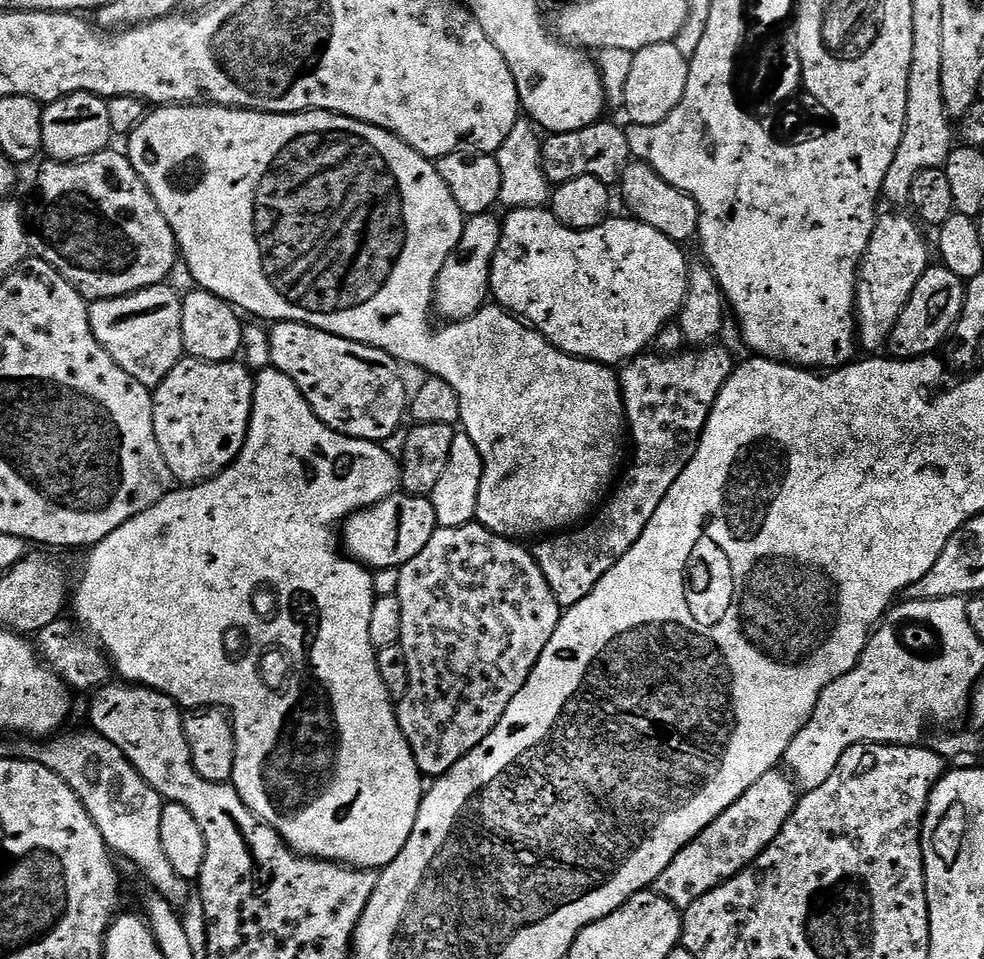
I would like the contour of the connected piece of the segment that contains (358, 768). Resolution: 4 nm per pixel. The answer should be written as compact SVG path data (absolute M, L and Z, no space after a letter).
M269 366L263 370L257 371L254 376L254 383L256 389L252 395L252 417L248 419L248 437L242 446L242 450L236 455L236 461L234 461L229 468L223 468L212 480L204 480L201 484L180 486L175 490L169 490L157 504L150 506L134 518L122 522L122 526L118 526L118 530L114 530L114 534L102 538L102 542L95 544L91 551L87 553L87 556L89 555L88 561L84 564L84 573L81 574L80 581L78 581L77 584L75 581L74 591L70 596L70 608L76 611L74 616L80 627L91 633L98 641L100 647L107 652L108 659L112 661L115 675L119 677L121 681L152 688L155 692L167 692L171 695L172 699L181 706L187 706L188 708L219 706L230 713L232 729L236 731L236 761L234 762L231 783L234 785L236 793L242 798L242 802L245 806L248 807L263 824L268 824L274 829L276 833L284 839L284 843L287 844L297 856L313 856L315 860L332 860L336 864L347 864L349 868L371 868L373 870L379 870L385 868L390 862L394 862L394 858L398 858L398 854L402 854L402 846L406 846L406 842L410 838L410 830L414 830L414 822L418 818L420 804L424 801L426 780L421 773L420 767L414 762L410 746L398 726L394 700L389 696L386 686L383 685L382 677L376 665L377 649L373 648L370 642L370 610L374 606L374 602L377 598L374 592L374 586L372 585L373 573L369 571L365 565L361 564L359 560L353 560L344 554L339 556L339 554L336 553L336 540L338 544L338 529L341 527L342 522L347 521L349 516L354 515L355 512L361 512L363 508L385 500L387 496L397 495L398 489L400 488L400 474L402 468L398 460L387 453L383 443L375 440L350 438L349 436L344 436L340 432L335 432L326 427L314 414L314 410L306 402L306 398L303 394L298 390L298 386L294 386L294 382L290 378L286 378L286 374L282 374L277 368Z

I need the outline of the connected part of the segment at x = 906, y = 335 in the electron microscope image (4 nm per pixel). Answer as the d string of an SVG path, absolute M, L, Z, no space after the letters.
M928 267L922 278L918 278L918 286L914 286L914 294L910 294L902 314L898 314L898 322L886 345L887 355L898 360L933 355L948 339L962 314L964 285L965 281L960 280L958 274L954 274L949 268Z

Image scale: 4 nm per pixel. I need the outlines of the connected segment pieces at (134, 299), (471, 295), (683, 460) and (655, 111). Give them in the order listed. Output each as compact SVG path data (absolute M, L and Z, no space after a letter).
M162 283L131 292L129 296L93 300L88 306L90 330L94 330L94 338L98 338L106 354L110 354L130 378L138 378L142 386L155 390L186 356L182 342L181 299L177 289Z
M483 212L465 219L458 246L454 246L452 253L442 262L442 268L438 270L438 276L434 282L432 302L435 315L439 319L441 316L441 321L468 320L475 312L485 307L490 296L488 282L492 259L496 256L500 241L501 227L501 217L499 215L496 217L496 214L492 212Z
M716 347L684 350L688 352L680 352L677 356L641 354L619 369L626 428L631 443L632 440L636 443L632 465L625 476L623 473L619 477L618 483L603 501L604 513L600 516L600 524L594 525L592 532L588 528L581 532L564 530L541 539L541 544L534 548L538 566L546 582L550 582L550 590L561 609L567 610L582 602L582 598L598 586L606 570L616 565L622 554L626 554L630 546L642 538L642 530L646 530L650 518L654 518L654 510L662 506L662 498L666 498L678 474L682 474L684 467L691 462L714 402L734 367L731 354L724 348Z
M675 42L646 46L634 54L630 76L626 79L622 107L628 111L628 120L642 126L654 126L662 122L682 102L682 94L686 94L686 78L688 77L689 57L684 56Z

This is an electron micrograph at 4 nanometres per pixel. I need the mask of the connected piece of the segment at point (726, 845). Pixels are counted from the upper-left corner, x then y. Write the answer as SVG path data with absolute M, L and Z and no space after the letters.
M773 770L762 774L762 778L758 778L758 782L754 782L754 786L750 786L734 806L726 806L726 810L722 810L722 814L718 814L702 834L698 834L698 838L678 850L674 862L658 874L654 891L675 908L683 910L702 898L702 894L725 884L730 877L737 876L743 868L753 864L768 849L770 842L778 838L782 826L796 809L797 785L791 775L781 772Z

